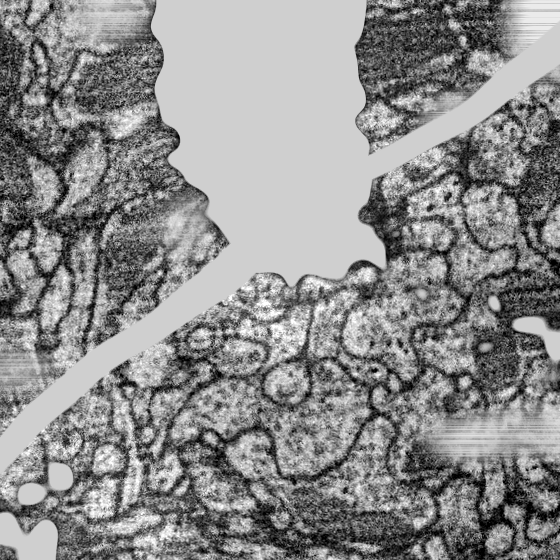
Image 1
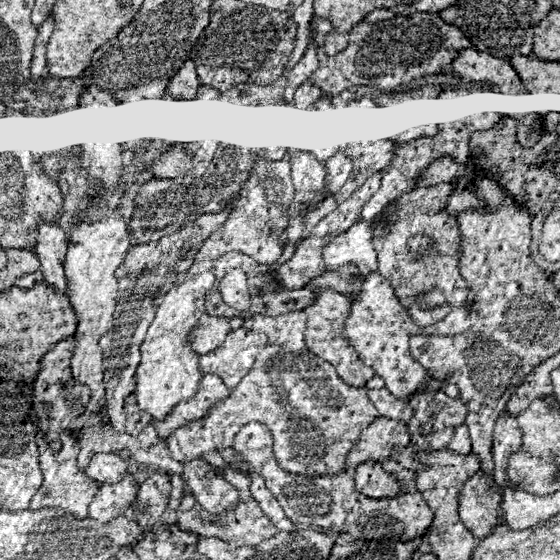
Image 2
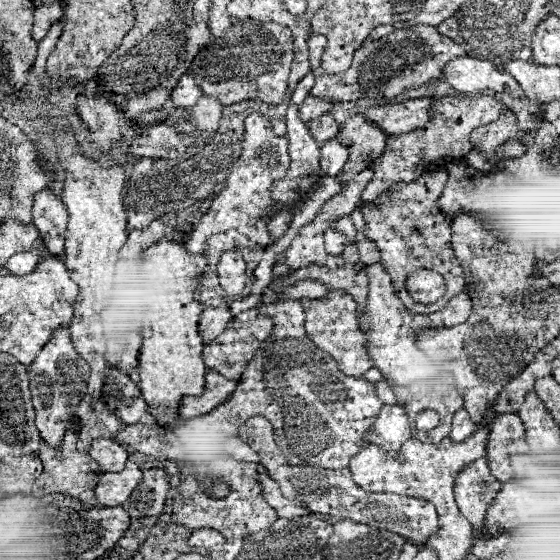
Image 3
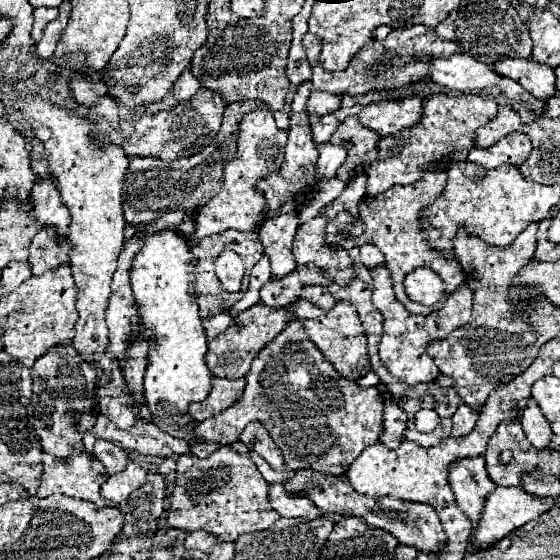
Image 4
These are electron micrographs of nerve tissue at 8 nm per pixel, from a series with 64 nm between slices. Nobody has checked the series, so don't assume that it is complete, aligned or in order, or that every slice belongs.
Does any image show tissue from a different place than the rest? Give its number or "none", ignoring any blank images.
none

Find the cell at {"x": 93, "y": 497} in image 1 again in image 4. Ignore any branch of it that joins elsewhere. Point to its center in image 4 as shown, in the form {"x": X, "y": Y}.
{"x": 119, "y": 488}

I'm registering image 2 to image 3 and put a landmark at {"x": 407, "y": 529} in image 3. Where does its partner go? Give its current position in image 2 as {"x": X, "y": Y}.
{"x": 408, "y": 538}

